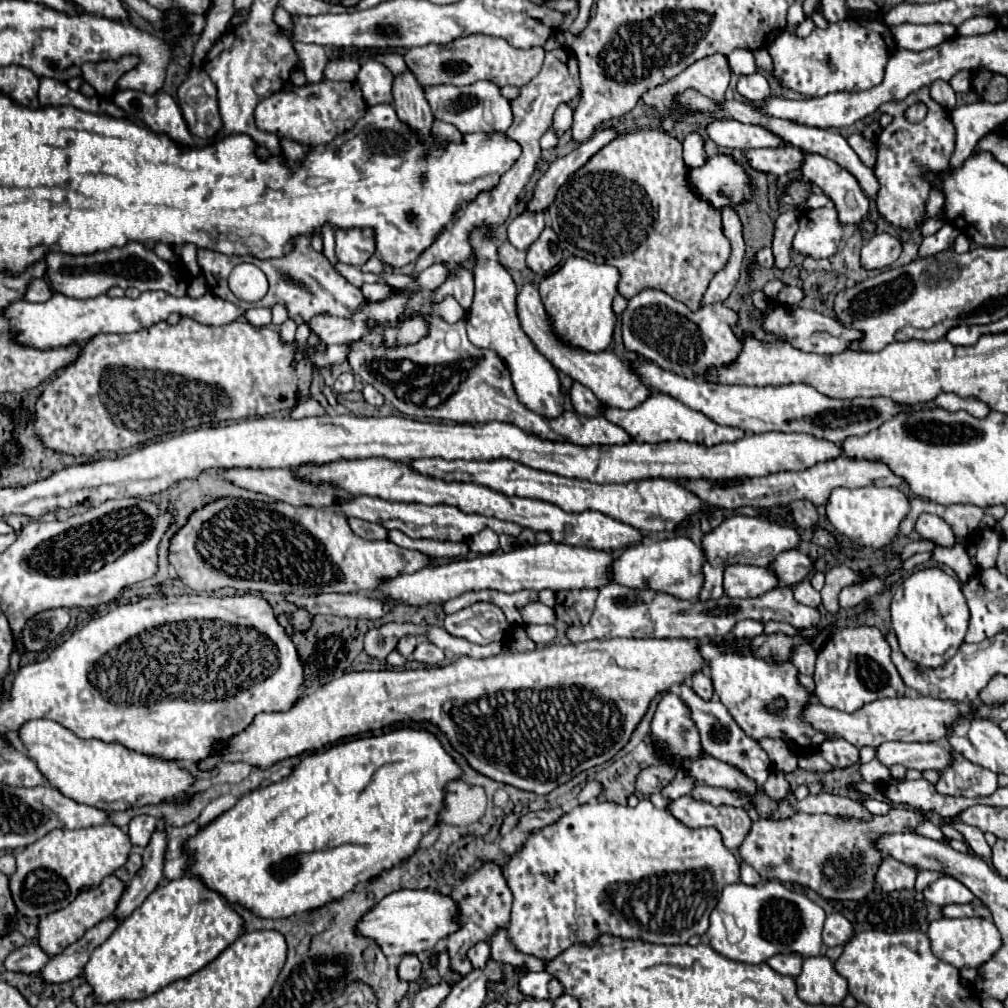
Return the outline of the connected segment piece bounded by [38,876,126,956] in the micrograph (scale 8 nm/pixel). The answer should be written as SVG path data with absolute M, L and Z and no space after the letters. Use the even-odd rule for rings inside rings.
M108 876L108 878L102 880L102 888L96 886L96 888L90 888L90 890L82 890L76 896L76 900L70 902L66 908L62 908L58 912L52 912L46 918L42 918L40 924L38 924L38 944L40 944L40 948L48 956L60 954L66 946L70 946L78 938L82 938L88 928L92 928L98 922L106 920L114 912L114 906L116 906L116 902L118 902L124 888L126 888L126 884L122 880L118 880L116 876Z

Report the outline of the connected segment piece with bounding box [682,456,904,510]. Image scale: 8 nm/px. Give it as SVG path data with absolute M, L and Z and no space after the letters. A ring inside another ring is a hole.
M840 456L836 460L830 462L822 462L812 466L810 470L802 470L802 472L778 472L778 474L768 474L762 478L744 478L744 480L736 480L730 486L722 486L722 482L718 480L706 480L706 478L698 478L698 480L684 480L682 482L690 492L694 492L696 496L700 496L704 502L708 502L710 506L718 506L724 510L734 510L738 506L756 506L756 508L770 508L776 504L788 504L792 500L810 500L814 506L820 506L828 500L832 488L838 486L846 486L846 488L862 488L862 486L900 486L904 484L902 478L898 478L890 466L886 466L884 462L878 460L866 460L866 458L848 458L848 456Z

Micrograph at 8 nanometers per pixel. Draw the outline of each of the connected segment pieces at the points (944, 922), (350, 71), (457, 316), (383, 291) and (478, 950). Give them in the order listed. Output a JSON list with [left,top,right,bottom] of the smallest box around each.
[[928,918,1002,968],[324,58,360,80],[432,298,466,324],[362,284,392,302],[468,942,490,968]]

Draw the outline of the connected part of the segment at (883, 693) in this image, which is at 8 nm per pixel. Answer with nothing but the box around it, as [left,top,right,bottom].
[814,626,906,712]

